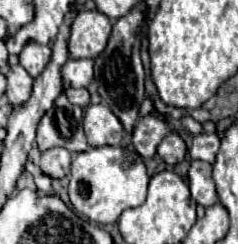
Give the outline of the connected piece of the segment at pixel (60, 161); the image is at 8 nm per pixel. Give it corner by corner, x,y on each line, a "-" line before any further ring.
50,148
46,152
42,152
42,160
40,160
40,168
44,174
48,174
50,178
64,178
70,172
71,154
66,148

